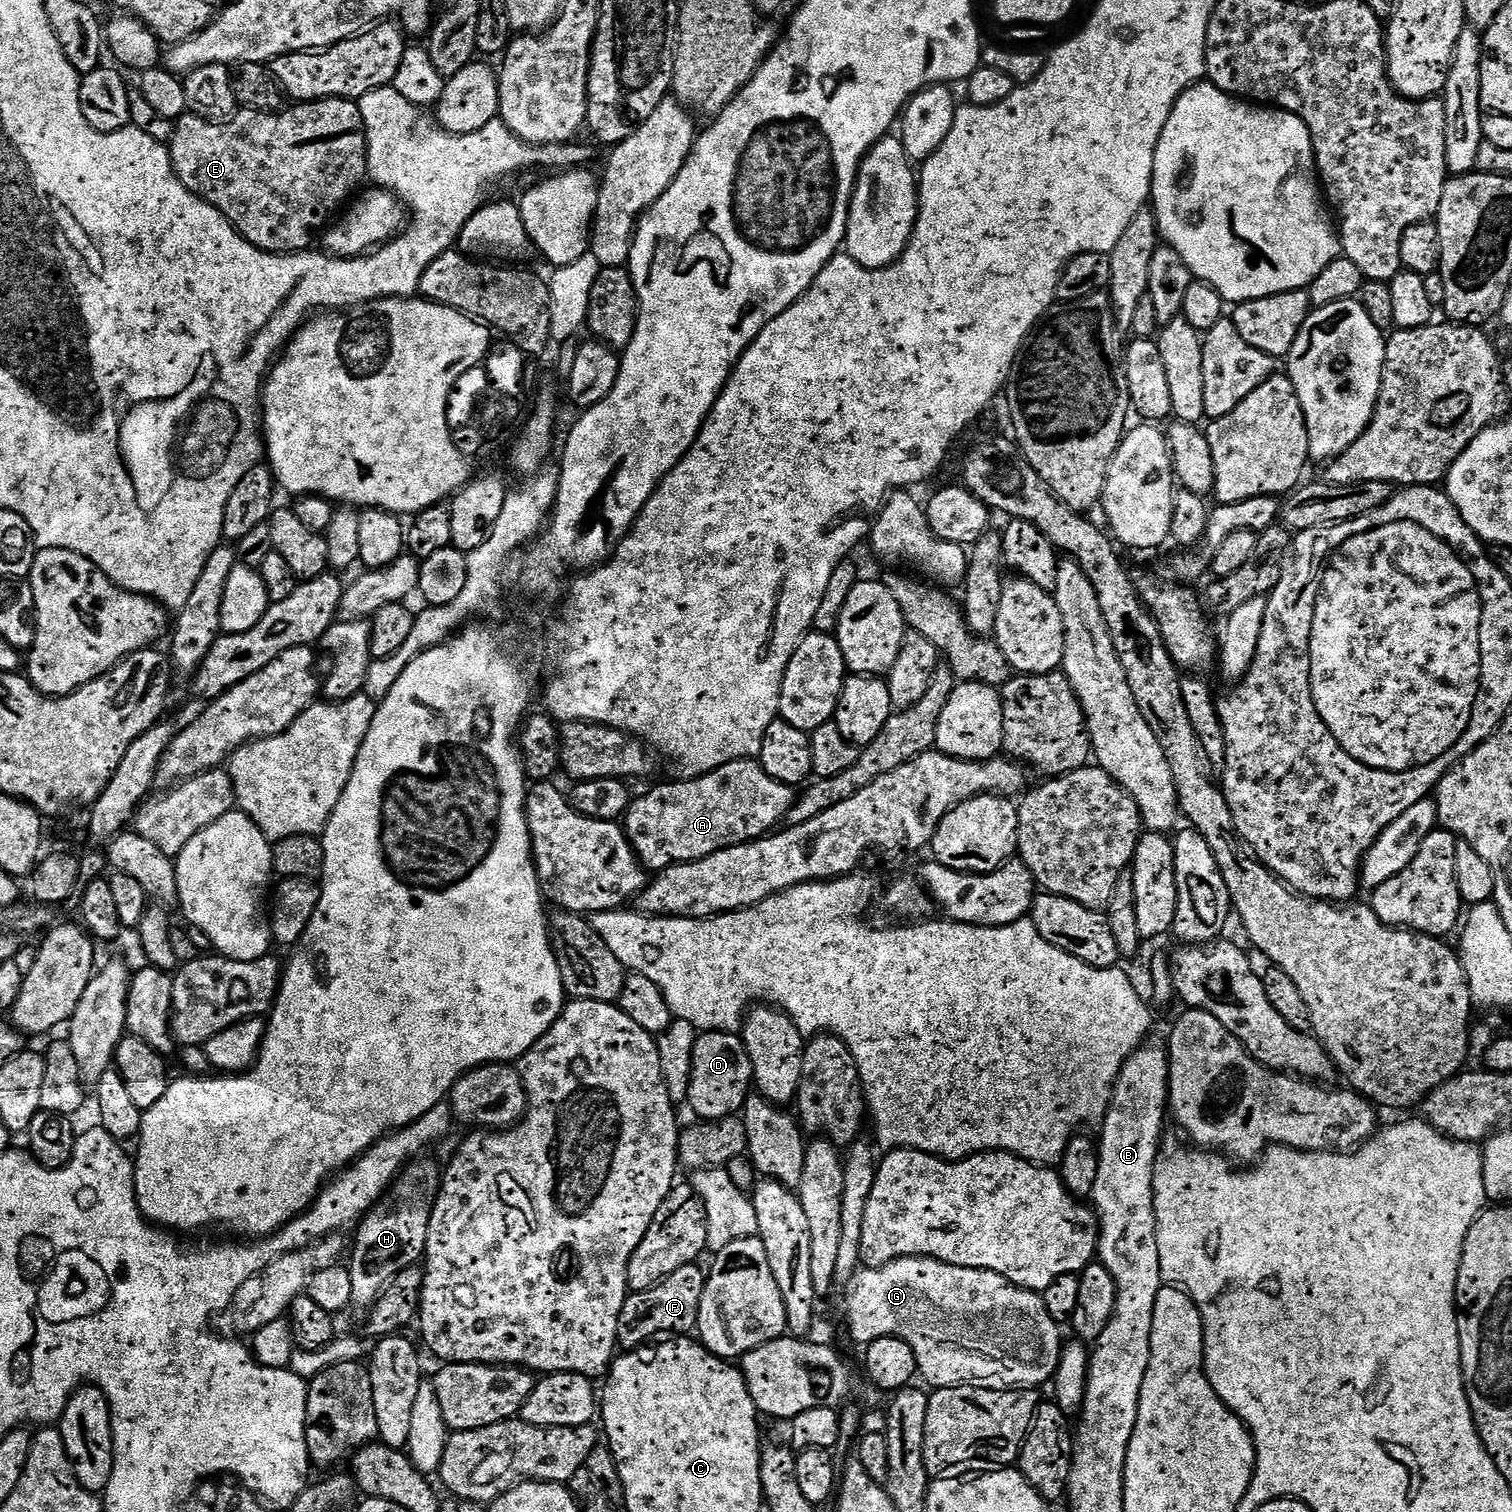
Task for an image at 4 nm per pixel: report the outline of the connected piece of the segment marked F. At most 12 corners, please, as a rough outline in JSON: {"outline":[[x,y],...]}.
{"outline":[[699,1263],[632,1292],[617,1345],[691,1333],[706,1279]]}

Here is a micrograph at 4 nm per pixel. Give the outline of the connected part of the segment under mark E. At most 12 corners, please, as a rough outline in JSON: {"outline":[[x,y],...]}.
{"outline":[[357,101],[175,121],[172,169],[264,252],[365,183]]}

